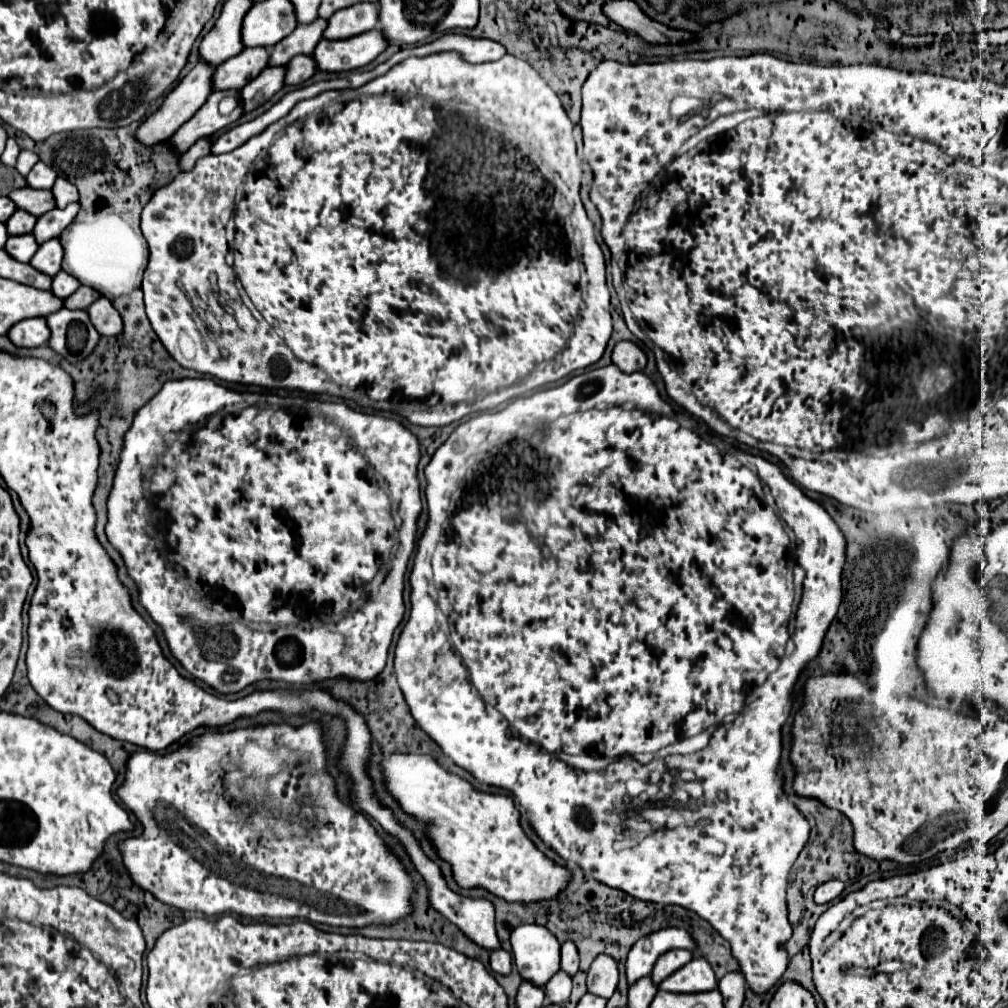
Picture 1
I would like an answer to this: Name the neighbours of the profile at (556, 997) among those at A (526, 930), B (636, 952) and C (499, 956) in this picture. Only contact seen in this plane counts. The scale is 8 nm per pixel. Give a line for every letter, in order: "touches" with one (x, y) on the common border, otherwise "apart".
A: touches (550, 978)
B: apart
C: apart

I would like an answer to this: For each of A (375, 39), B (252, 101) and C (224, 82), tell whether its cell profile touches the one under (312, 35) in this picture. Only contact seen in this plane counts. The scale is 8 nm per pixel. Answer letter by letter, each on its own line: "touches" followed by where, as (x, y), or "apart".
A: touches (316, 45)
B: touches (277, 64)
C: touches (270, 56)

